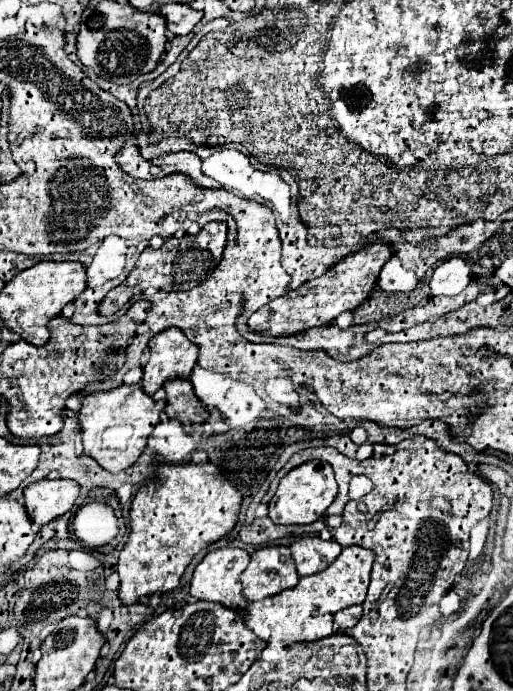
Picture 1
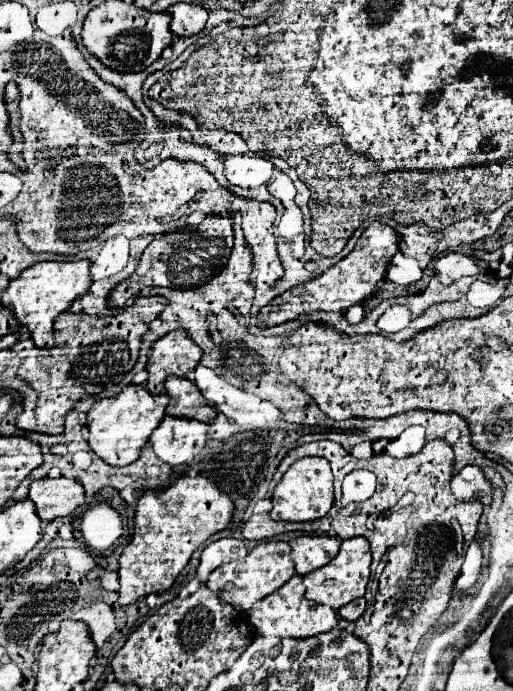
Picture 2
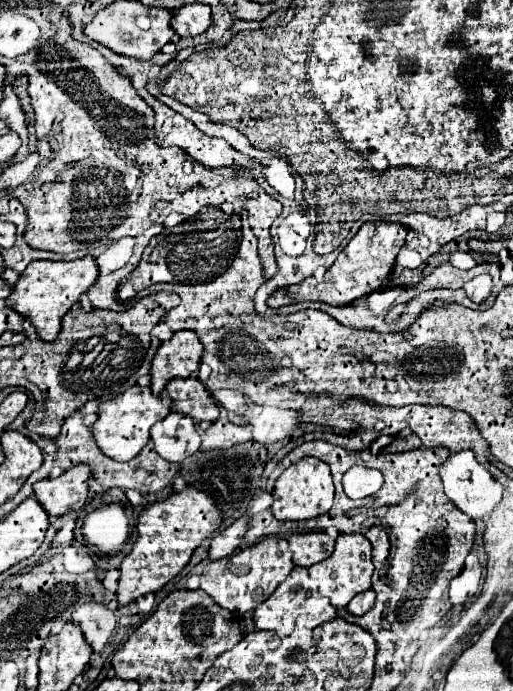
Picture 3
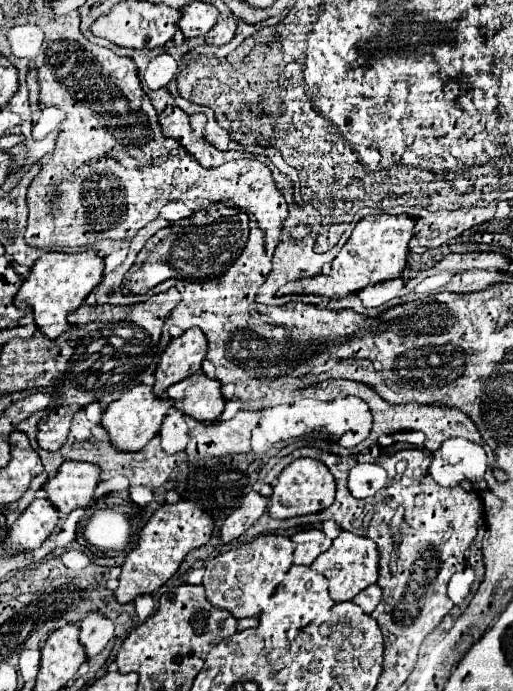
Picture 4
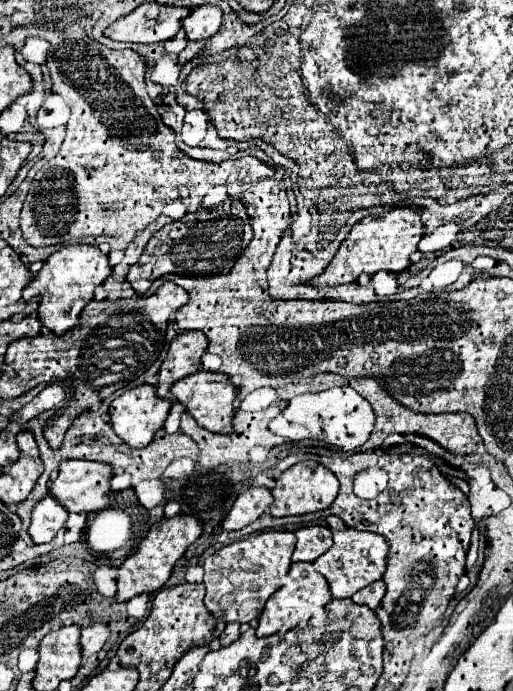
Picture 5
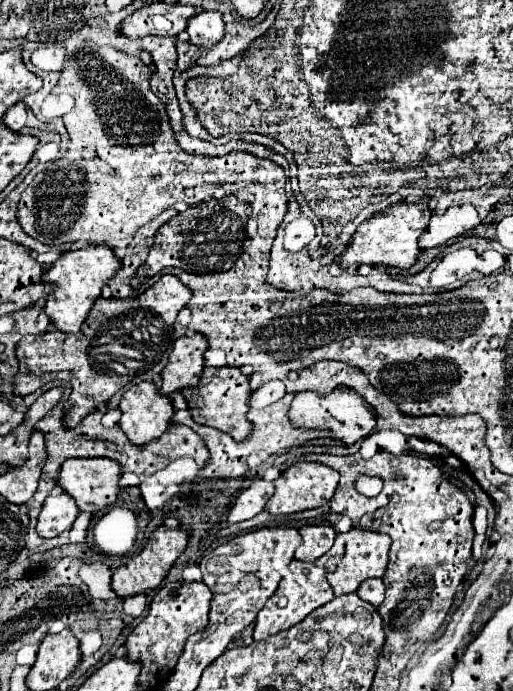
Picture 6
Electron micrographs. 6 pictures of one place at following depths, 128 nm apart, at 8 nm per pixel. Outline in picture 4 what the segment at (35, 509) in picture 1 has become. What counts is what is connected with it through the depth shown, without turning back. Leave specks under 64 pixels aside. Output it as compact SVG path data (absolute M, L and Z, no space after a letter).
M64 462L54 478L50 478L42 488L48 494L52 506L70 514L76 508L86 508L94 504L94 490L100 482L100 468L90 462Z

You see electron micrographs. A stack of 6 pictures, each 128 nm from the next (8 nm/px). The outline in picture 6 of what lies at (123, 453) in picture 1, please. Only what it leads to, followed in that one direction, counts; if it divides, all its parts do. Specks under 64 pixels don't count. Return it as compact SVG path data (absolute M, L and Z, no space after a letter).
M152 382L132 386L120 400L120 428L128 440L142 446L162 436L174 416L174 406L168 396L160 394Z

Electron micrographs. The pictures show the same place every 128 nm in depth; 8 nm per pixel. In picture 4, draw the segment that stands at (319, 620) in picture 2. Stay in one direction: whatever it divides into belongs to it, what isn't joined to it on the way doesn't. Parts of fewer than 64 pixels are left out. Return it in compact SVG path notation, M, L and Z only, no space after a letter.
M293 564L286 574L285 584L276 588L271 601L262 610L259 616L259 625L262 636L266 638L284 638L294 636L306 624L315 620L315 616L322 616L328 612L335 602L330 598L324 575L313 571L309 566Z

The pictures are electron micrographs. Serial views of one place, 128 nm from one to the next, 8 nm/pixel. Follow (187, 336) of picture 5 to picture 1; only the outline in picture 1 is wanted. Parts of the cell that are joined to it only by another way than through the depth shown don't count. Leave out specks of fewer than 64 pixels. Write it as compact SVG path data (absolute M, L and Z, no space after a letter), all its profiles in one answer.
M180 328L158 332L148 348L150 360L144 366L142 388L150 396L160 390L166 380L188 378L198 360L198 346L192 344Z

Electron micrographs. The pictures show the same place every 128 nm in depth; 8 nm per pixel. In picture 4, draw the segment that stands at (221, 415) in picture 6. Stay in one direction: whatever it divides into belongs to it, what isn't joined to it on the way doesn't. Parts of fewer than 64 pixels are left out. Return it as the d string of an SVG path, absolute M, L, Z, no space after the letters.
M196 372L182 382L172 384L166 394L174 400L174 406L198 422L216 422L224 410L222 384L216 378L208 378L204 372Z

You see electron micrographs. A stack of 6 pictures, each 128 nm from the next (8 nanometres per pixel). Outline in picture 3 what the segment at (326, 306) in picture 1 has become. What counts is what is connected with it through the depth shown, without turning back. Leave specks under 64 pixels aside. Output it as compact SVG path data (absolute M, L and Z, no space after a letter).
M364 222L360 226L360 230L356 232L356 236L338 254L338 258L330 266L330 270L326 270L322 280L316 280L314 276L310 276L310 278L302 280L300 284L280 288L268 298L266 304L270 308L280 308L280 306L292 304L296 300L318 300L318 302L326 302L332 306L344 306L344 304L352 304L360 296L366 296L374 290L388 286L394 264L396 264L396 256L406 242L404 240L406 232L408 232L406 226L398 224L398 222Z

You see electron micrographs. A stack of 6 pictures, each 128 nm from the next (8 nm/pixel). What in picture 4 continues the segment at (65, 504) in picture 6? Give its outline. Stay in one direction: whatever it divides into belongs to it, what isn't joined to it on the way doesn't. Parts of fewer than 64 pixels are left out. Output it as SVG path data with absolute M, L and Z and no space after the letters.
M34 500L16 520L16 524L10 530L8 540L4 542L4 548L10 550L34 550L42 546L42 542L52 534L52 530L58 524L58 510L46 500Z

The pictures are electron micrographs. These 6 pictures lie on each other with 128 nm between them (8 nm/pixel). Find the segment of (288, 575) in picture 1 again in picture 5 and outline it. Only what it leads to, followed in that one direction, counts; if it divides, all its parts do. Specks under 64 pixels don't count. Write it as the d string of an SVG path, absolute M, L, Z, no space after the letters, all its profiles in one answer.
M264 530L260 534L248 536L246 540L232 542L232 544L224 546L222 550L218 550L216 554L208 556L204 560L204 586L206 586L204 604L214 614L214 618L222 620L226 624L228 622L246 624L246 622L258 618L264 604L266 604L266 600L282 586L282 578L288 574L288 568L292 564L290 556L294 552L294 544L296 544L294 532L288 532L288 530Z

